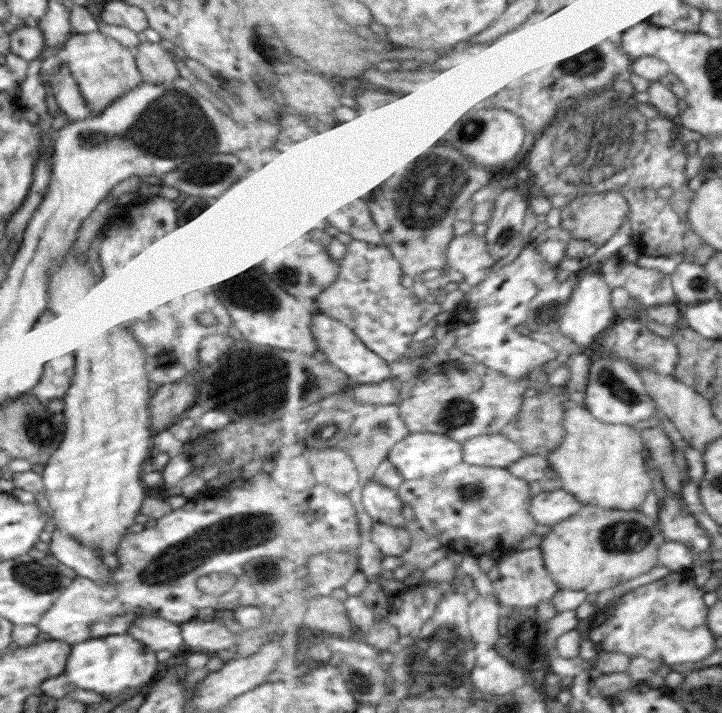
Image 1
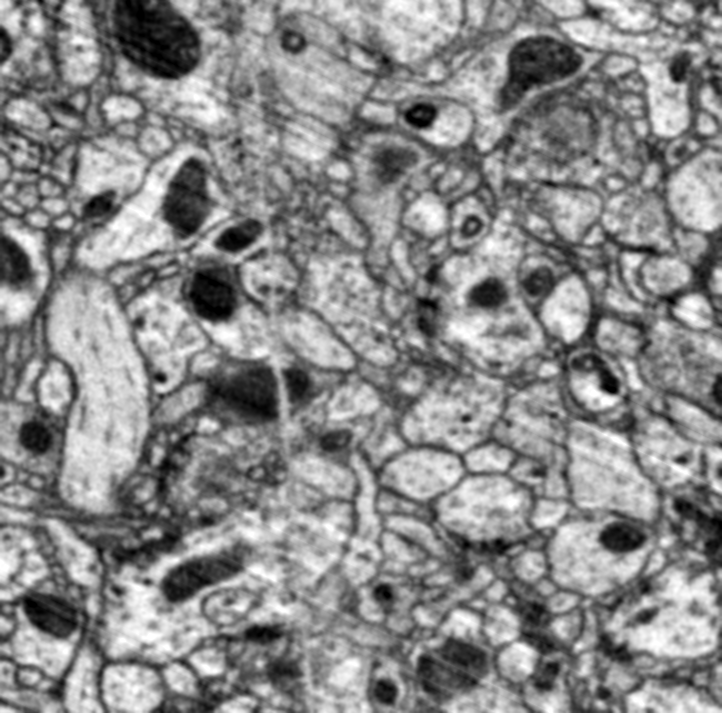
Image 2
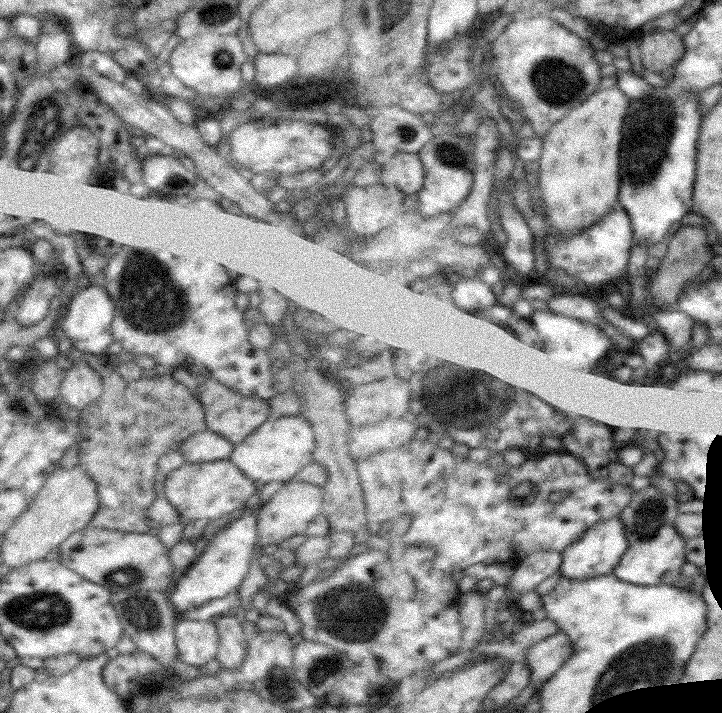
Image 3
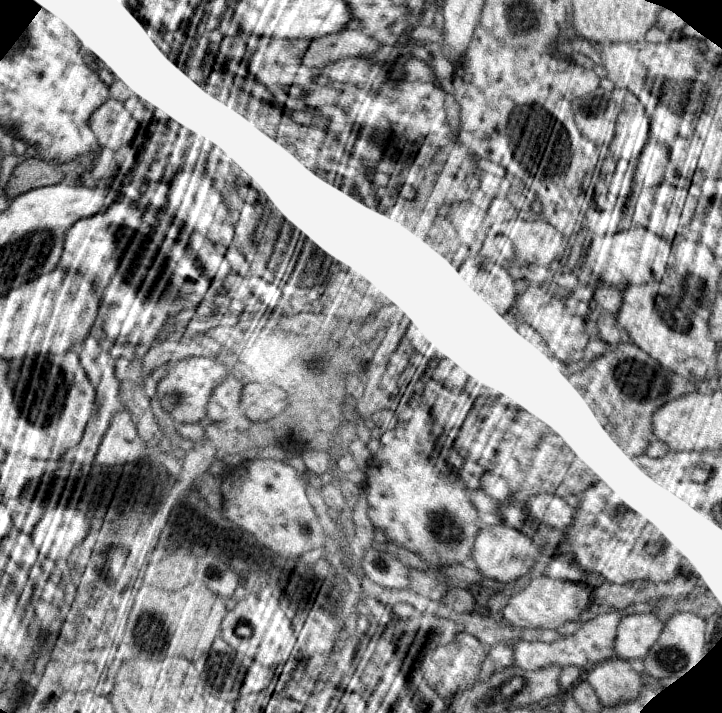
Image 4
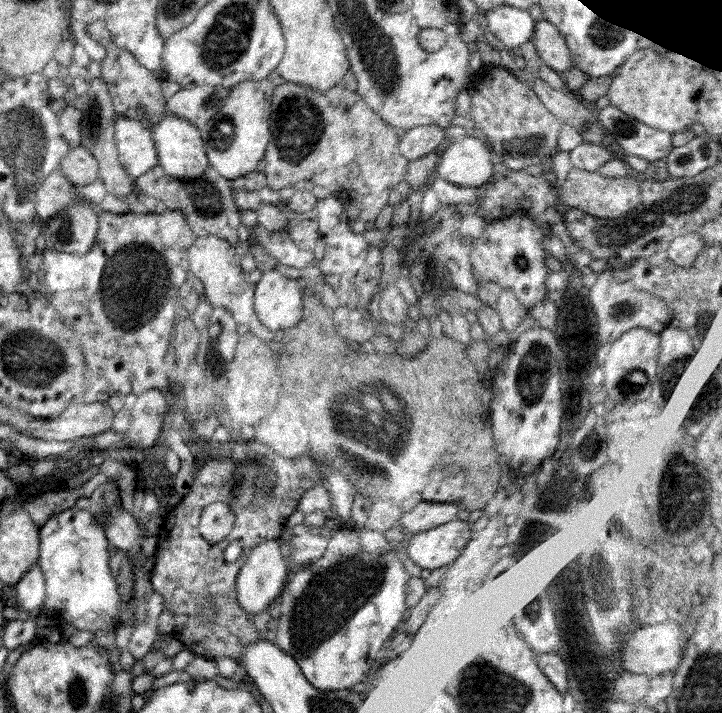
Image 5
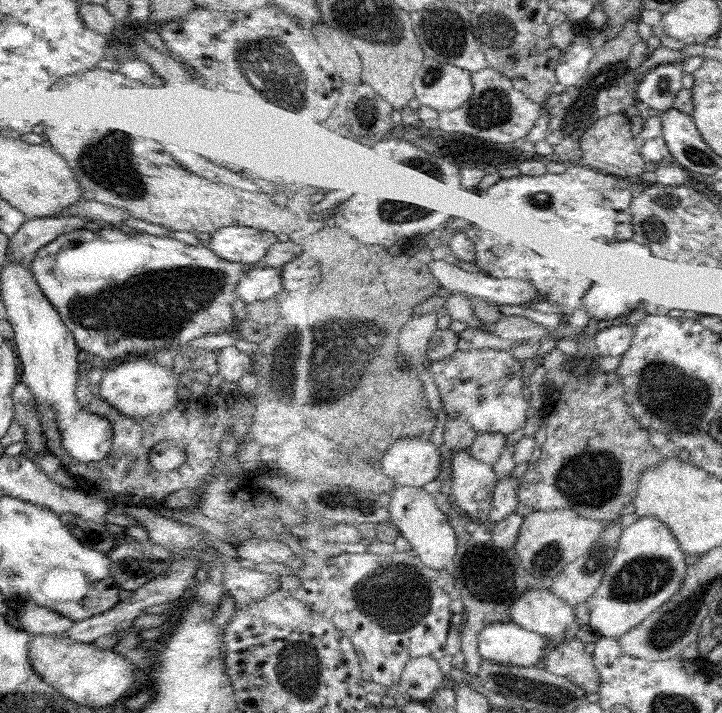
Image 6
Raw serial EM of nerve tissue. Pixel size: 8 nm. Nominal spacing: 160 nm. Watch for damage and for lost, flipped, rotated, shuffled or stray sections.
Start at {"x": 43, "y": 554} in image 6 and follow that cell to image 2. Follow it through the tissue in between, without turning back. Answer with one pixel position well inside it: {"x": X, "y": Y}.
{"x": 127, "y": 689}

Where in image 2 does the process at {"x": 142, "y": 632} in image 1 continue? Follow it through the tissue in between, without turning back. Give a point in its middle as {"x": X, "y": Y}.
{"x": 178, "y": 680}

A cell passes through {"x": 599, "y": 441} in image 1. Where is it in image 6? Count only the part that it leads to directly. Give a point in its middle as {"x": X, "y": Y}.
{"x": 703, "y": 512}

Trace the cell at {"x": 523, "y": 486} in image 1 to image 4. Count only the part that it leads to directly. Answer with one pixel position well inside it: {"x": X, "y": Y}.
{"x": 565, "y": 335}

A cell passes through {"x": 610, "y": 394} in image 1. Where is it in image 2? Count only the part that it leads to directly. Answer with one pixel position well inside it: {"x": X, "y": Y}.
{"x": 596, "y": 379}

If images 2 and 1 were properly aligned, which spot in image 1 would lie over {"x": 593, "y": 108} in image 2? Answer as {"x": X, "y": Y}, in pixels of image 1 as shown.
{"x": 631, "y": 112}

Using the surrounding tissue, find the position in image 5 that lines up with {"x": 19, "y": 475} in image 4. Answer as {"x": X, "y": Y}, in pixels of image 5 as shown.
{"x": 579, "y": 701}

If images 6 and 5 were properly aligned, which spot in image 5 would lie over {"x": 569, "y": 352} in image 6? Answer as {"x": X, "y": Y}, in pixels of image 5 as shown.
{"x": 396, "y": 181}

